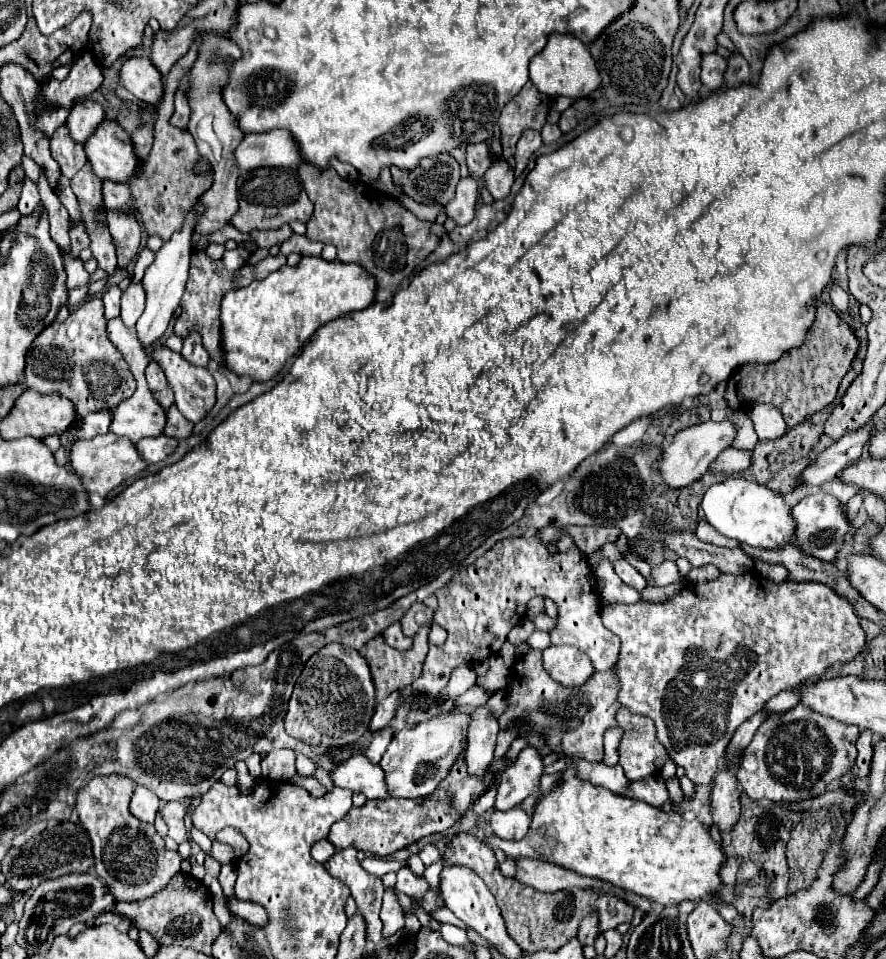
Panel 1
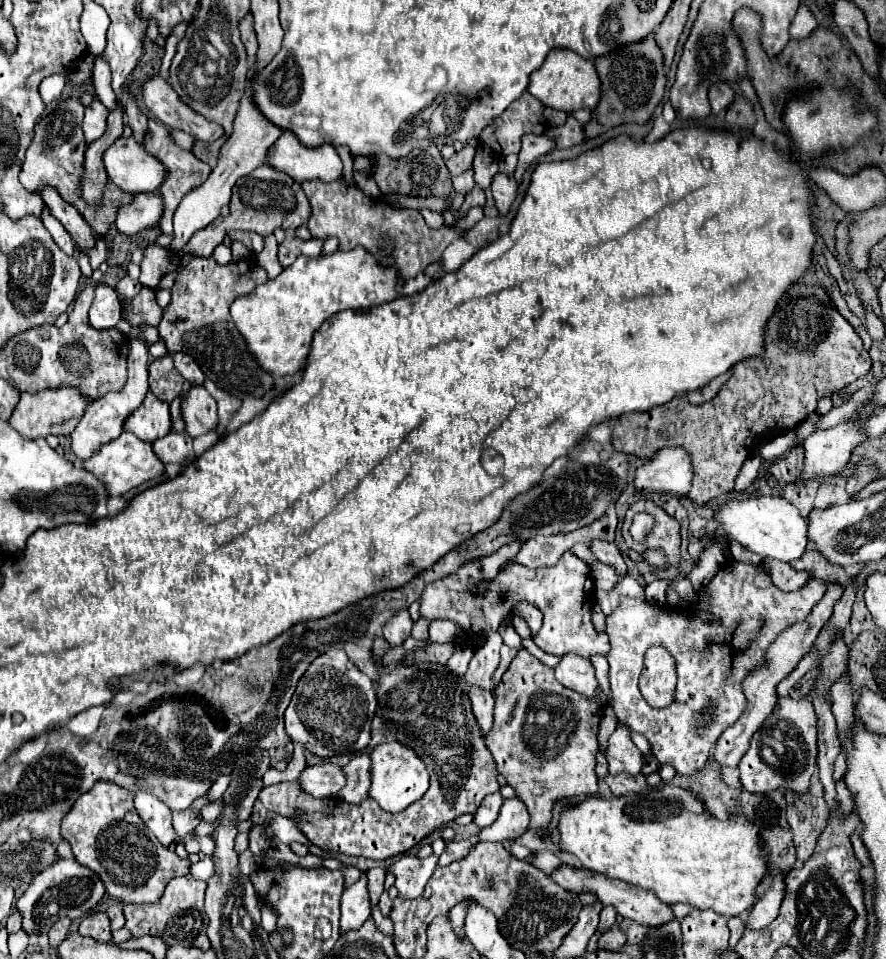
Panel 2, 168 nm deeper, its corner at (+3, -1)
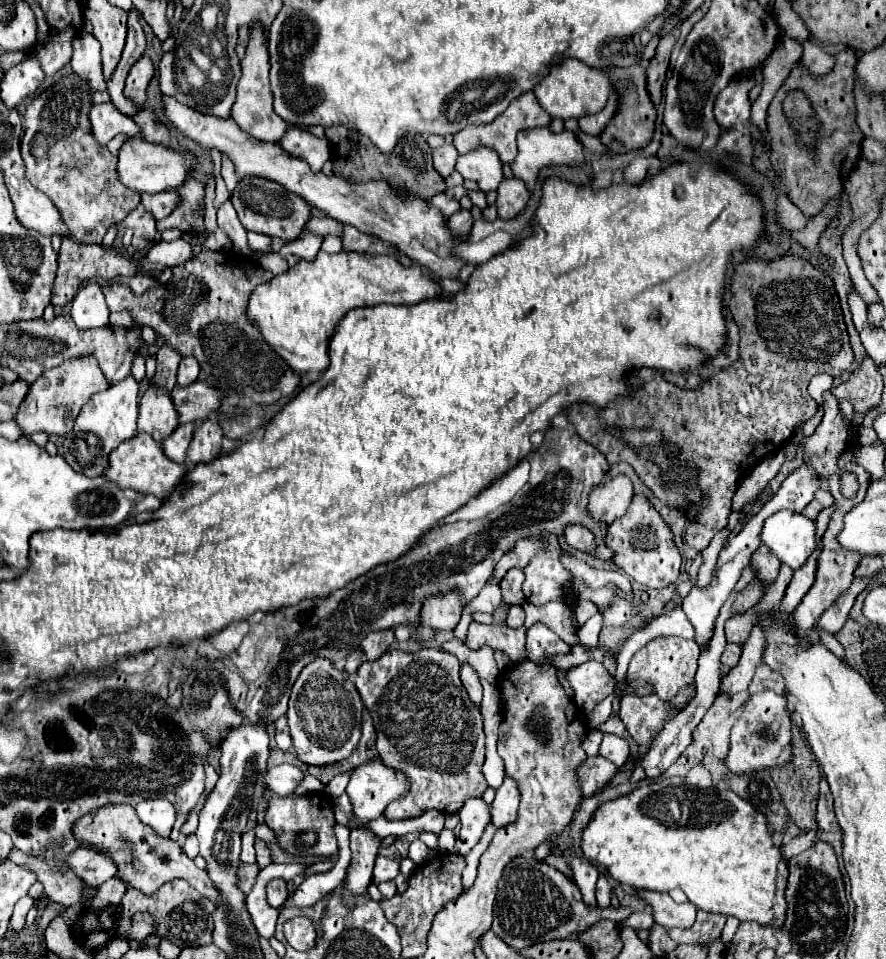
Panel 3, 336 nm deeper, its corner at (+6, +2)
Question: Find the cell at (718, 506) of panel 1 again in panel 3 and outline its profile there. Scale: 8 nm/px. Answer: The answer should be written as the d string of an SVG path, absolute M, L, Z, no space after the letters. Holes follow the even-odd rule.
M782 509L770 515L760 531L760 541L770 549L772 555L792 569L804 565L808 555L814 551L814 523L802 513Z

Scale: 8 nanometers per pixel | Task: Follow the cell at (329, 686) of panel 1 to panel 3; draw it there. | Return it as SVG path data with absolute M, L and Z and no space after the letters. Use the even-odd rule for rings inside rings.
M314 659L296 679L288 703L288 727L300 761L308 765L330 765L354 753L362 737L360 693L346 671L338 671L330 659Z

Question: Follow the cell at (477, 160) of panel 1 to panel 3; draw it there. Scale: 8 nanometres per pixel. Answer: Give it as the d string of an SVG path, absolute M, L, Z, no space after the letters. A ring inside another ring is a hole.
M444 145L440 149L434 149L432 151L434 155L434 165L436 165L436 171L442 175L442 177L448 177L454 167L456 167L456 159L458 159L458 151L454 145Z

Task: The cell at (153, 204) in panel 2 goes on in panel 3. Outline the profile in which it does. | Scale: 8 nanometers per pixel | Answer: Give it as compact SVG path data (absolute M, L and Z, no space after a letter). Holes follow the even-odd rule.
M162 191L162 193L144 193L142 195L142 205L156 217L156 219L164 219L168 213L172 213L172 209L178 203L178 191Z

